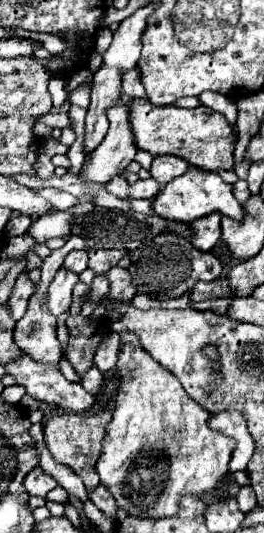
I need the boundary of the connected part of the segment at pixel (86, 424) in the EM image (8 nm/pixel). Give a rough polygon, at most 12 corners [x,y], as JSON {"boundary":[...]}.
{"boundary":[[58,410],[44,422],[44,446],[56,462],[100,484],[94,466],[112,412]]}

